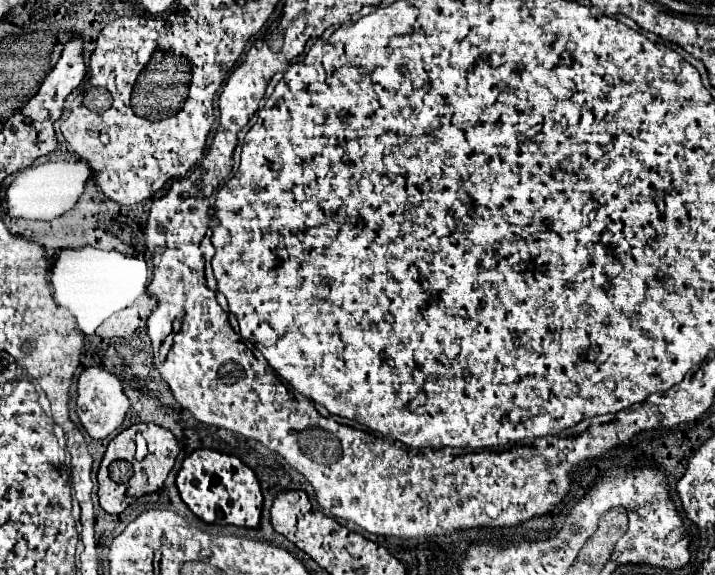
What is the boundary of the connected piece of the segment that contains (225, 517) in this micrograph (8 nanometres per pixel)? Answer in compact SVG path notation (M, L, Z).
M196 449L192 455L184 459L182 469L178 471L176 477L176 485L182 501L204 523L238 525L238 527L260 525L262 513L260 483L254 471L234 455L226 455L214 449Z

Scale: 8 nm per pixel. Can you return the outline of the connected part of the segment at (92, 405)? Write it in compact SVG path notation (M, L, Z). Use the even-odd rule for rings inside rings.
M88 367L78 377L78 399L76 399L76 413L80 417L82 427L92 439L106 439L112 431L116 431L130 407L128 397L122 391L122 383L116 375L100 369L100 367Z

